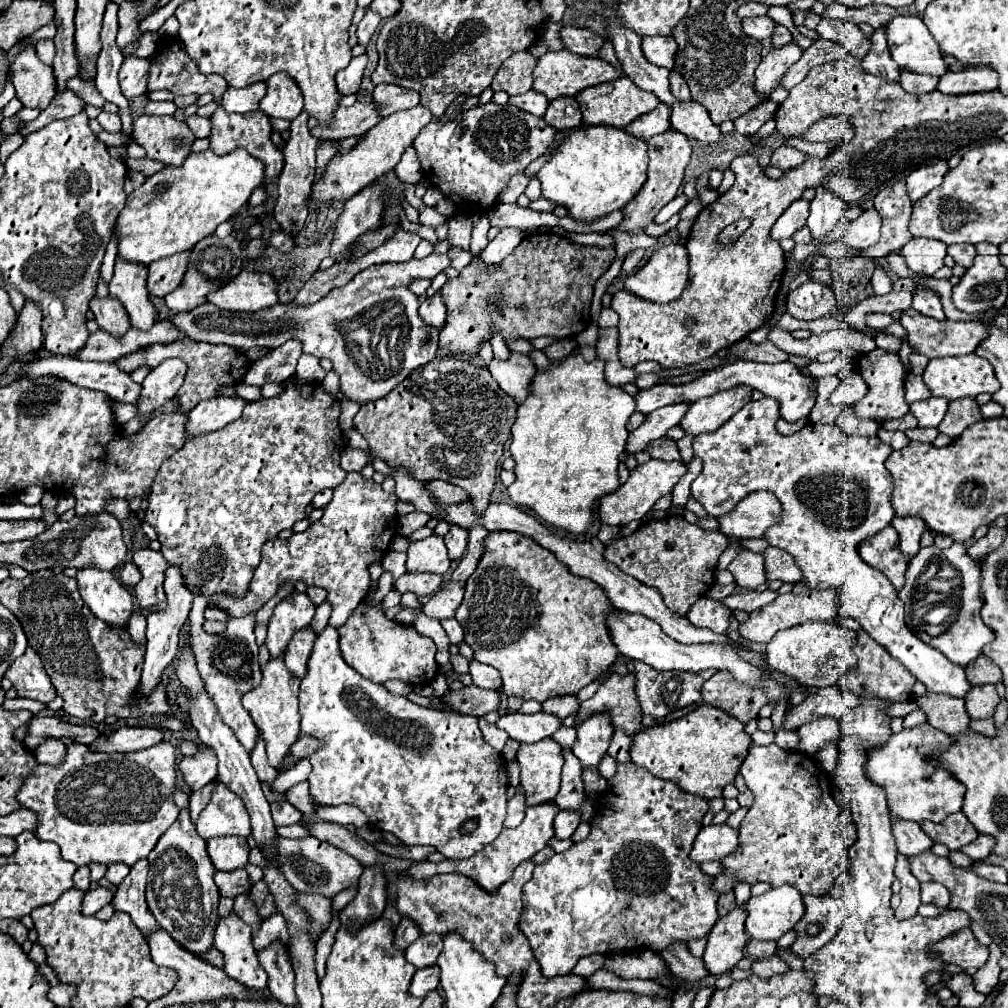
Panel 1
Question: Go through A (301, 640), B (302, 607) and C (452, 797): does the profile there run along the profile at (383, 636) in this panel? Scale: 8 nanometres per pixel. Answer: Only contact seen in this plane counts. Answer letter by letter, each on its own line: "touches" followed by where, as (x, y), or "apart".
A: apart
B: apart
C: touches (352, 666)

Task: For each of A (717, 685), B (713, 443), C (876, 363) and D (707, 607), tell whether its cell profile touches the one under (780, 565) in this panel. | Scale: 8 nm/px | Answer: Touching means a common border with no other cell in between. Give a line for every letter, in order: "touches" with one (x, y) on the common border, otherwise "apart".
A: apart
B: touches (793, 558)
C: apart
D: apart

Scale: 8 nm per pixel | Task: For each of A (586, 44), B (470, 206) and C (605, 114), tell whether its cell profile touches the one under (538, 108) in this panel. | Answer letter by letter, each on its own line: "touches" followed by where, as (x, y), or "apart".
A: apart
B: touches (524, 110)
C: apart

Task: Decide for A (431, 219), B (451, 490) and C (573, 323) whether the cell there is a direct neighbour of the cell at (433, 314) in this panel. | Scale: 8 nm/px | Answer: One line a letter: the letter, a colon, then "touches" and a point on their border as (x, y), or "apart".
A: apart
B: apart
C: touches (446, 308)

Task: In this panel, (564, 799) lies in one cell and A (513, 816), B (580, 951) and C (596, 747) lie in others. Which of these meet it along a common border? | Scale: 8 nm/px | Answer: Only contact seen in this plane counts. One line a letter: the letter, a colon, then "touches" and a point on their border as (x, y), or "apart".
A: apart
B: touches (596, 810)
C: touches (577, 758)

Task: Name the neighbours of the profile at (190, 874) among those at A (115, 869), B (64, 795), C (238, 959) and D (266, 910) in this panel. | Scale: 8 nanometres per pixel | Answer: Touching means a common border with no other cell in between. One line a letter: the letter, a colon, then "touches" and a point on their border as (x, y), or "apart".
A: apart
B: touches (163, 834)
C: touches (214, 931)
D: apart

